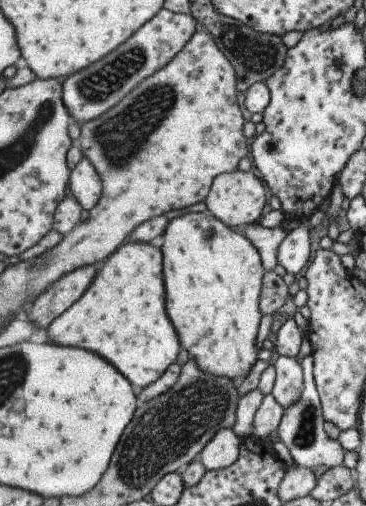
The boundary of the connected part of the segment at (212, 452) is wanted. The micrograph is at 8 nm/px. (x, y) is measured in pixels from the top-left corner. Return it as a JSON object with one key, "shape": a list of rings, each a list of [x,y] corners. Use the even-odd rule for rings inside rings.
{"shape":[[[231,429],[218,430],[197,455],[206,471],[227,468],[239,458],[240,438]]]}

